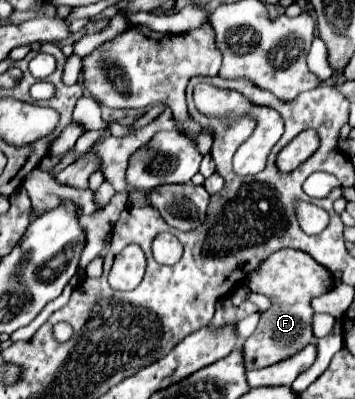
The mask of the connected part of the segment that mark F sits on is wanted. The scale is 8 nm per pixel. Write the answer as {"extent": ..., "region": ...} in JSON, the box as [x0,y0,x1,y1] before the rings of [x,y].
{"extent":[241,249,335,369],"region":[[[279,249],[261,263],[257,273],[251,273],[247,277],[247,285],[249,289],[263,293],[271,299],[271,307],[261,313],[255,333],[245,339],[241,349],[245,367],[261,369],[279,363],[283,359],[289,359],[295,353],[299,353],[303,347],[313,343],[311,299],[331,291],[335,279],[323,265],[313,261],[313,257],[309,257],[307,253],[301,253],[297,249]]]}

